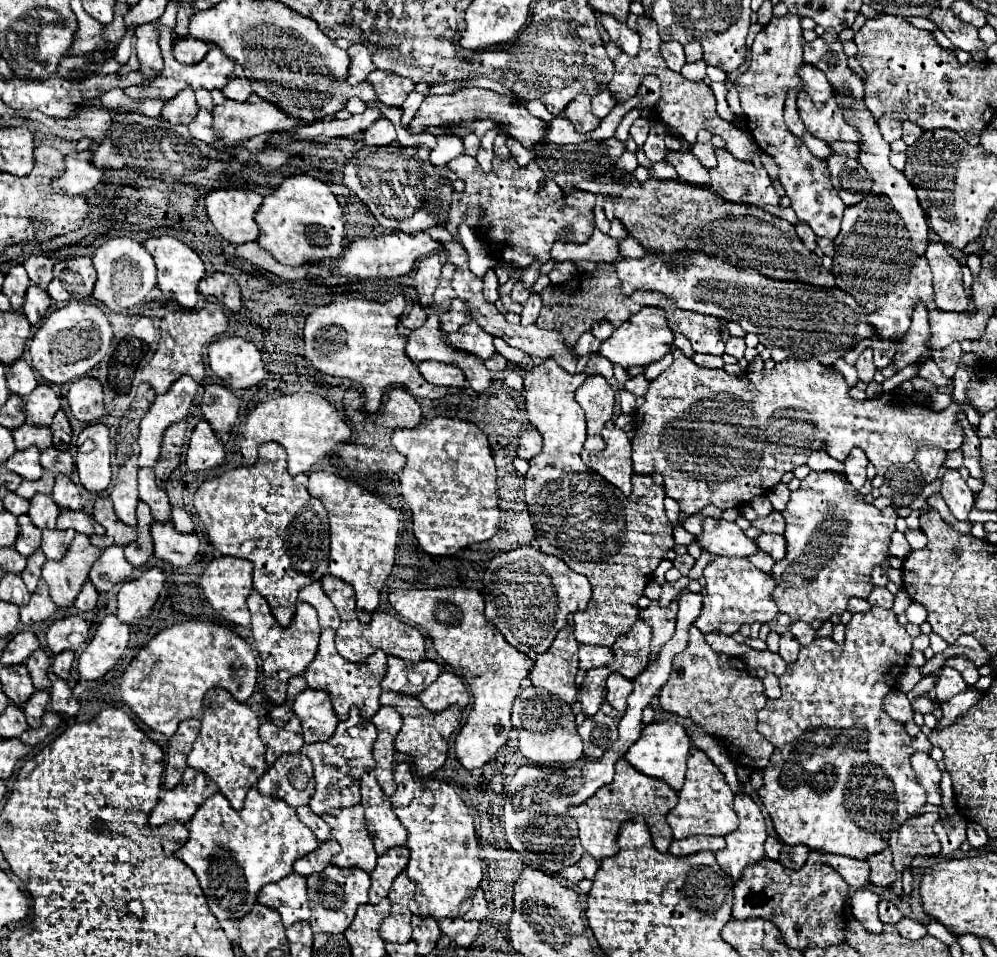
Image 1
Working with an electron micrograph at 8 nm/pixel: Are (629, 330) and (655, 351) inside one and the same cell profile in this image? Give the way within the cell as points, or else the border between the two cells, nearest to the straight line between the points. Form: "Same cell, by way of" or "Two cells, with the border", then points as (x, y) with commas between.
Same cell, by way of (642, 345)

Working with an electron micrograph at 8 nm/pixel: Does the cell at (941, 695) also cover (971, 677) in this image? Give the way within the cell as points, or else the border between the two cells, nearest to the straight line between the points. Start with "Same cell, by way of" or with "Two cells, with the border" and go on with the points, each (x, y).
Two cells, with the border (945, 666), (953, 667), (954, 669), (956, 669), (957, 672), (960, 672), (961, 676), (964, 678), (965, 684), (968, 684), (969, 687)

